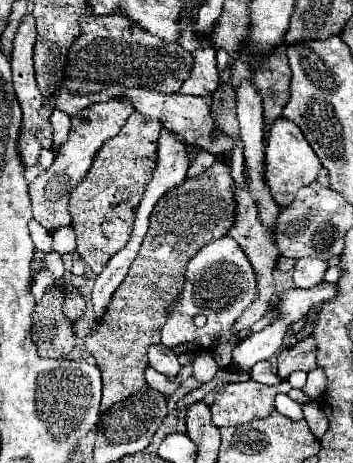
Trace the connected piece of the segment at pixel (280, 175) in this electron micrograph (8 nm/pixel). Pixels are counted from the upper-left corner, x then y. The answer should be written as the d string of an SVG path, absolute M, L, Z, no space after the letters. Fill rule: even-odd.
M286 118L274 120L266 140L266 180L270 184L272 196L278 202L278 206L286 208L296 198L296 192L300 188L310 186L316 180L320 170L322 164L316 158L312 146L306 142L304 134L298 130L298 126Z

